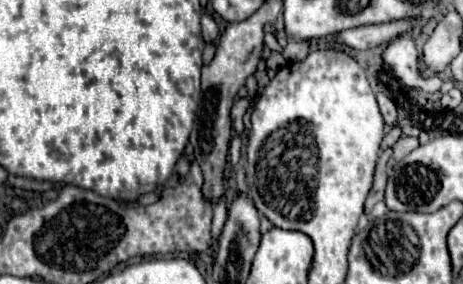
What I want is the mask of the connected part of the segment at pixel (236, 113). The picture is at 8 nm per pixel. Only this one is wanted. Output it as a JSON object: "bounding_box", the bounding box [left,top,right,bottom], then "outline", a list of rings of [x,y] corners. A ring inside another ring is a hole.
{"bounding_box":[230,99,250,133],"outline":[[[240,99],[240,101],[236,101],[236,103],[234,103],[234,107],[232,107],[230,117],[232,117],[232,129],[234,129],[236,133],[242,133],[242,131],[244,131],[242,117],[244,117],[244,113],[246,113],[248,105],[250,105],[250,101],[248,101],[248,99]]]}

